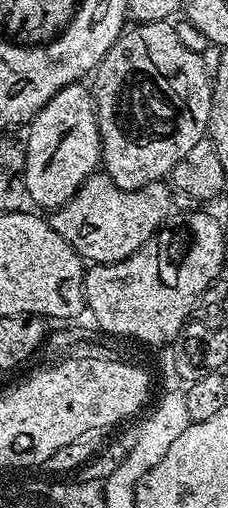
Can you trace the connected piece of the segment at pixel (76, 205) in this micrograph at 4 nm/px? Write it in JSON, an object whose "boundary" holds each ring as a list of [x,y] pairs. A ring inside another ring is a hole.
{"boundary":[[[97,170],[89,178],[85,178],[85,182],[75,191],[69,202],[50,213],[49,222],[53,230],[57,230],[57,234],[61,234],[61,238],[65,238],[65,242],[69,242],[69,246],[73,246],[73,250],[77,250],[77,254],[82,256],[84,261],[91,264],[119,265],[139,247],[145,246],[171,216],[173,207],[170,191],[172,192],[172,189],[163,180],[153,182],[149,186],[141,186],[137,190],[121,190],[121,186],[117,186],[117,182],[113,182],[107,172]]]}

